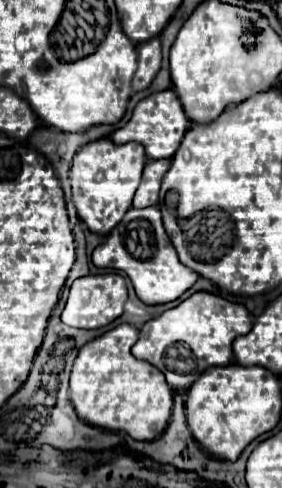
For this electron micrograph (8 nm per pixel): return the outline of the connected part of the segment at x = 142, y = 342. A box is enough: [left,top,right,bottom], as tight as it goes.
[131,292,253,388]

